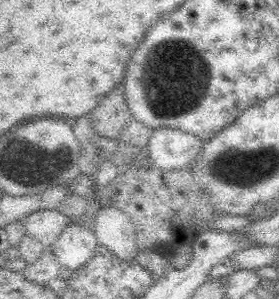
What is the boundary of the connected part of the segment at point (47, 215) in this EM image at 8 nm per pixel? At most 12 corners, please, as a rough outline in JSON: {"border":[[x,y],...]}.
{"border":[[54,209],[21,218],[26,234],[46,249],[68,222],[92,230],[93,209],[67,217]]}

